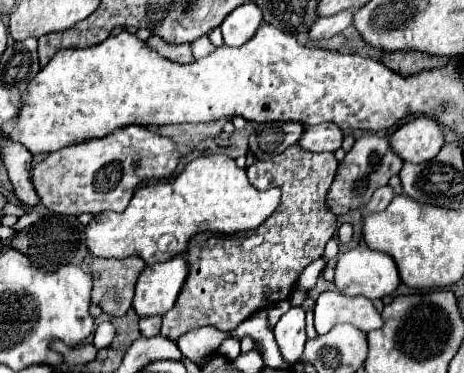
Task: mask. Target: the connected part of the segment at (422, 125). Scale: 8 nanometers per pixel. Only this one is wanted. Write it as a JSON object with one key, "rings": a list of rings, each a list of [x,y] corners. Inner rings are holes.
{"rings":[[[414,118],[390,136],[390,148],[402,162],[422,164],[432,160],[444,144],[442,128],[430,118]]]}

